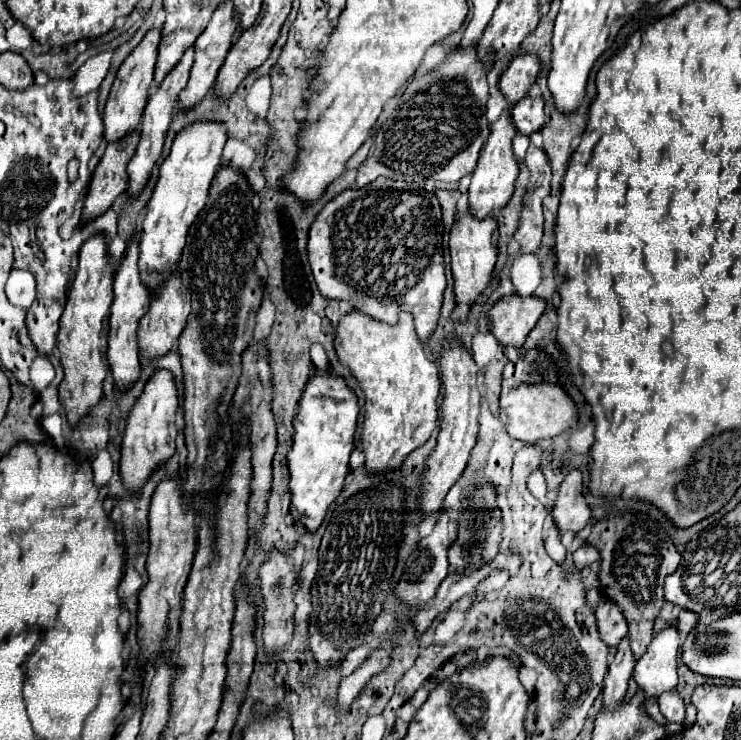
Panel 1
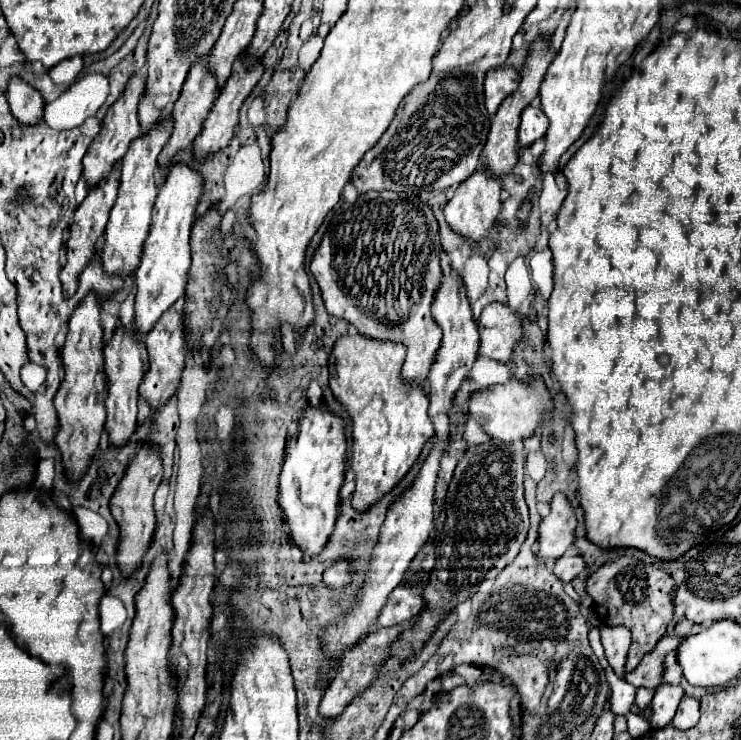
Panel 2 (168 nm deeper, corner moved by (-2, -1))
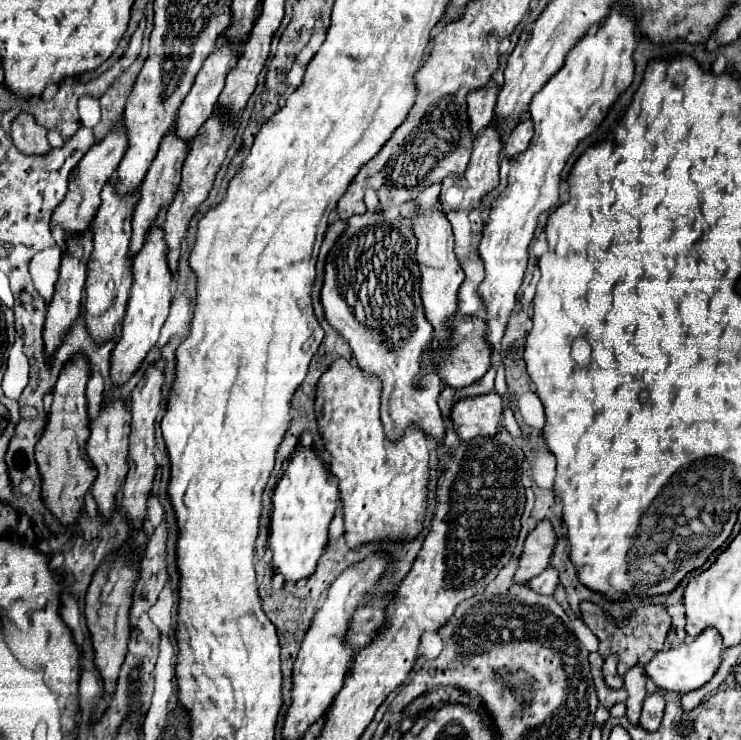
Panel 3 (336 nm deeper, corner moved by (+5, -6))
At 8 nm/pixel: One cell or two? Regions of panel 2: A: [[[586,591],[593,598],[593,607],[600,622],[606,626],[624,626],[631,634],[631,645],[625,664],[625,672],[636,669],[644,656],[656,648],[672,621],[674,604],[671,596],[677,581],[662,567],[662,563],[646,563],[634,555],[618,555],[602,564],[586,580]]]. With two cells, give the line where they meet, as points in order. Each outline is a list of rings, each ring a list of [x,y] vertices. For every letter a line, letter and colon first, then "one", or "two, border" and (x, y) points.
A: one

